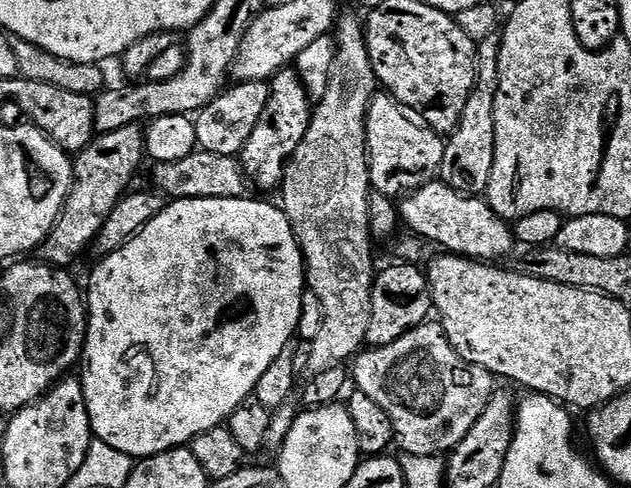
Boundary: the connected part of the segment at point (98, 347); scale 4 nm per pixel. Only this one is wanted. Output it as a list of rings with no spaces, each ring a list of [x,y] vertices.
[[[243,197],[240,199],[175,199],[167,202],[165,209],[156,217],[152,217],[152,221],[148,221],[148,225],[144,225],[144,229],[140,229],[140,233],[133,235],[123,247],[116,249],[111,255],[99,258],[99,263],[95,265],[94,272],[90,275],[90,291],[88,287],[88,322],[86,324],[86,346],[84,348],[86,372],[81,372],[80,375],[82,388],[84,389],[84,401],[88,405],[90,430],[94,439],[99,439],[108,445],[112,445],[112,449],[120,449],[120,453],[129,455],[130,458],[135,461],[149,459],[151,455],[159,455],[165,451],[173,451],[175,447],[186,447],[187,445],[193,444],[194,439],[200,433],[208,433],[208,429],[223,426],[223,424],[229,420],[232,412],[237,409],[245,399],[249,399],[253,396],[260,377],[264,377],[264,373],[268,370],[268,365],[272,365],[272,361],[276,361],[276,357],[280,357],[280,353],[284,353],[284,349],[291,346],[292,340],[298,334],[302,296],[307,290],[306,261],[302,257],[302,250],[298,244],[298,238],[294,236],[292,225],[288,221],[286,212],[282,210],[281,206],[274,204],[273,207],[270,203],[261,203],[258,199],[250,198],[251,197]]]

